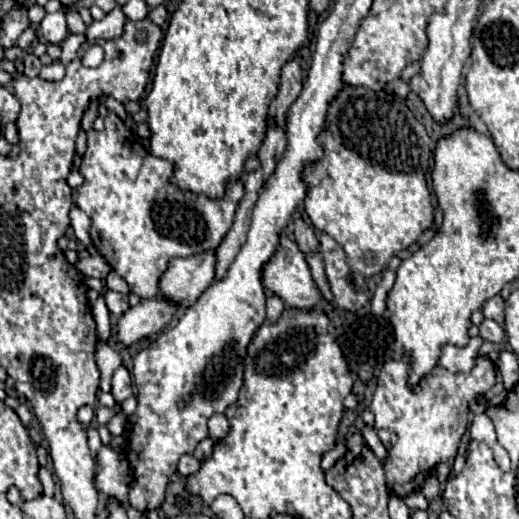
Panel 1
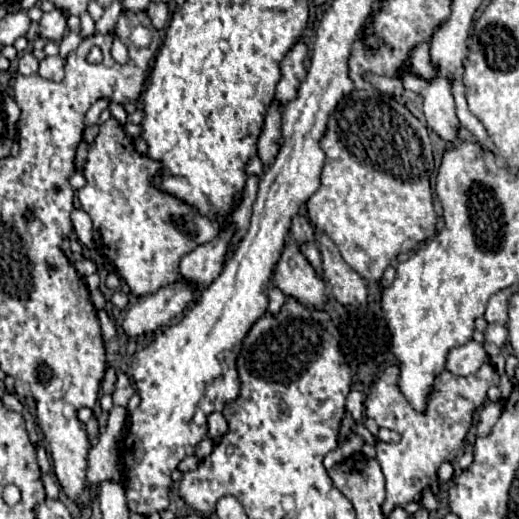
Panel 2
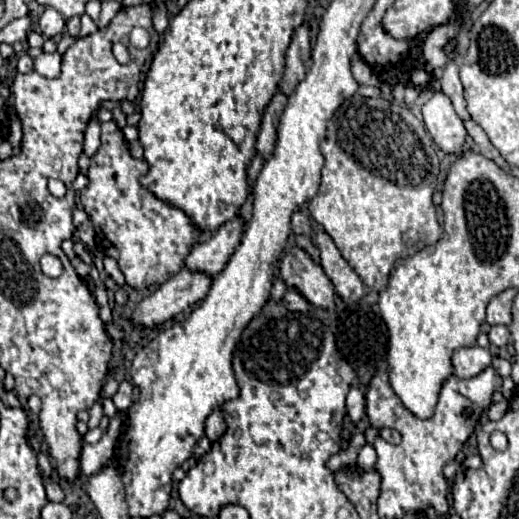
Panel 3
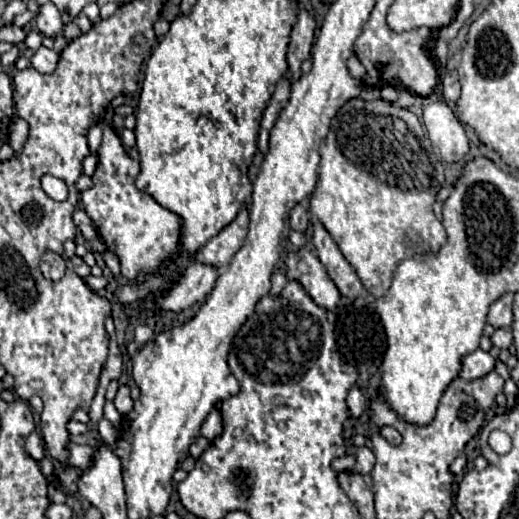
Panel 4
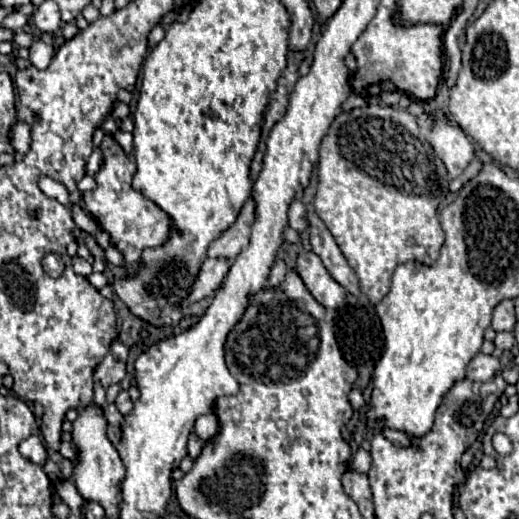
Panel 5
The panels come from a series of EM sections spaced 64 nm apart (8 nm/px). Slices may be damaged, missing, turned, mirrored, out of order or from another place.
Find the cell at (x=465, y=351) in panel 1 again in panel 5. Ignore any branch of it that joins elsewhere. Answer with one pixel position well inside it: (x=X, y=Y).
(x=482, y=368)

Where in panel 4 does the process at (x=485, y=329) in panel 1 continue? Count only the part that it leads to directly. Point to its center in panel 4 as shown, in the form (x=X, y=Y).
(x=502, y=339)

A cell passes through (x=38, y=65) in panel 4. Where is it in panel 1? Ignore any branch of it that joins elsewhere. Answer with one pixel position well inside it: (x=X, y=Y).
(x=55, y=74)

